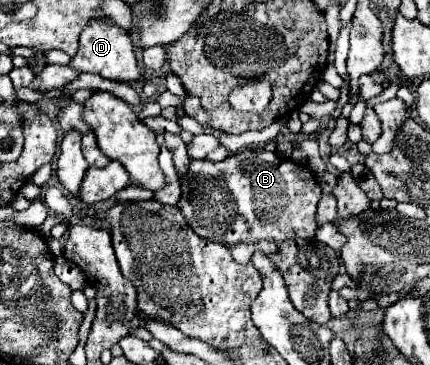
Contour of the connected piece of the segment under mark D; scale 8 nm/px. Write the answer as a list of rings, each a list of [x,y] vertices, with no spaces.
[[[94,18],[88,22],[84,32],[80,34],[80,48],[78,48],[76,56],[70,60],[70,66],[80,72],[94,72],[94,74],[100,74],[102,78],[118,80],[118,82],[128,82],[128,80],[140,78],[138,60],[134,54],[130,34],[124,28],[120,28],[112,18],[110,20]]]

